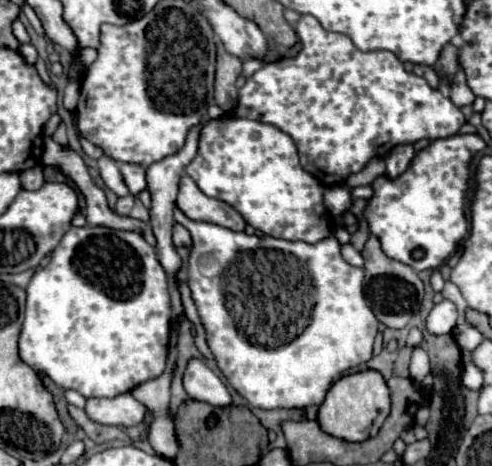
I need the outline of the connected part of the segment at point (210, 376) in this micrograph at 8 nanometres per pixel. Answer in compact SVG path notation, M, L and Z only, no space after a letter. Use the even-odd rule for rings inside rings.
M198 358L188 362L184 372L184 390L192 400L202 400L212 406L228 406L232 402L222 380Z

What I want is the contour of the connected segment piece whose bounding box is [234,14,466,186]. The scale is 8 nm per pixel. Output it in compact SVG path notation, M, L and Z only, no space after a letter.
M302 16L296 24L296 34L302 36L300 42L302 42L302 50L298 52L296 58L286 58L286 60L278 60L278 62L272 62L272 64L264 64L264 68L260 68L254 76L250 76L246 80L246 84L238 90L240 98L238 98L238 108L234 112L234 116L240 116L240 118L252 118L252 120L258 120L258 122L266 122L266 124L272 124L276 126L278 130L282 130L284 134L288 134L296 148L298 148L298 154L300 154L300 164L306 172L310 172L316 180L320 180L324 186L332 186L332 184L338 184L338 182L344 182L344 178L348 178L350 172L360 172L364 168L364 164L374 158L374 156L380 156L384 158L394 146L398 144L408 144L408 142L418 142L422 138L428 138L428 140L434 140L434 138L444 138L444 136L452 136L460 130L460 126L466 122L464 120L464 114L460 112L460 108L456 108L452 104L452 100L448 96L444 96L440 90L432 90L428 86L428 82L412 72L406 72L404 70L404 64L392 54L392 52L386 52L386 50L378 50L378 52L360 52L352 40L344 34L336 34L336 32L328 32L320 26L320 22L314 18L314 16Z

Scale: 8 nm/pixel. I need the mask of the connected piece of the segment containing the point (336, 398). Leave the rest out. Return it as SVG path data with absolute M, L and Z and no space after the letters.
M362 370L344 376L330 386L326 400L320 406L318 422L330 436L348 442L362 442L378 434L388 414L390 414L390 390L384 376L378 370Z

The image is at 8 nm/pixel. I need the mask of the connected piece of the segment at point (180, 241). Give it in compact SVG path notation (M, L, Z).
M174 222L174 230L172 230L172 242L174 246L190 246L190 234L184 226L180 226L178 222Z

